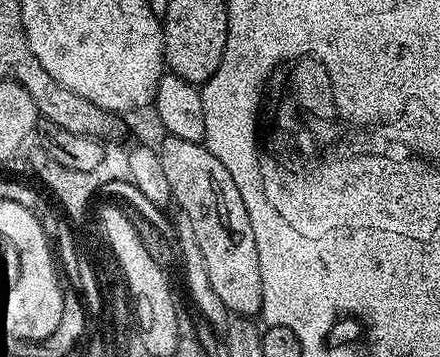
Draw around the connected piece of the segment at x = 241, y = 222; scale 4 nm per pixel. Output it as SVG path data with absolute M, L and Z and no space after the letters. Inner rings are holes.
M162 137L159 155L172 201L177 201L180 213L187 215L195 228L203 260L207 264L207 285L233 316L257 316L263 304L263 280L259 272L259 252L255 232L239 196L231 172L219 164L216 156L200 142Z

